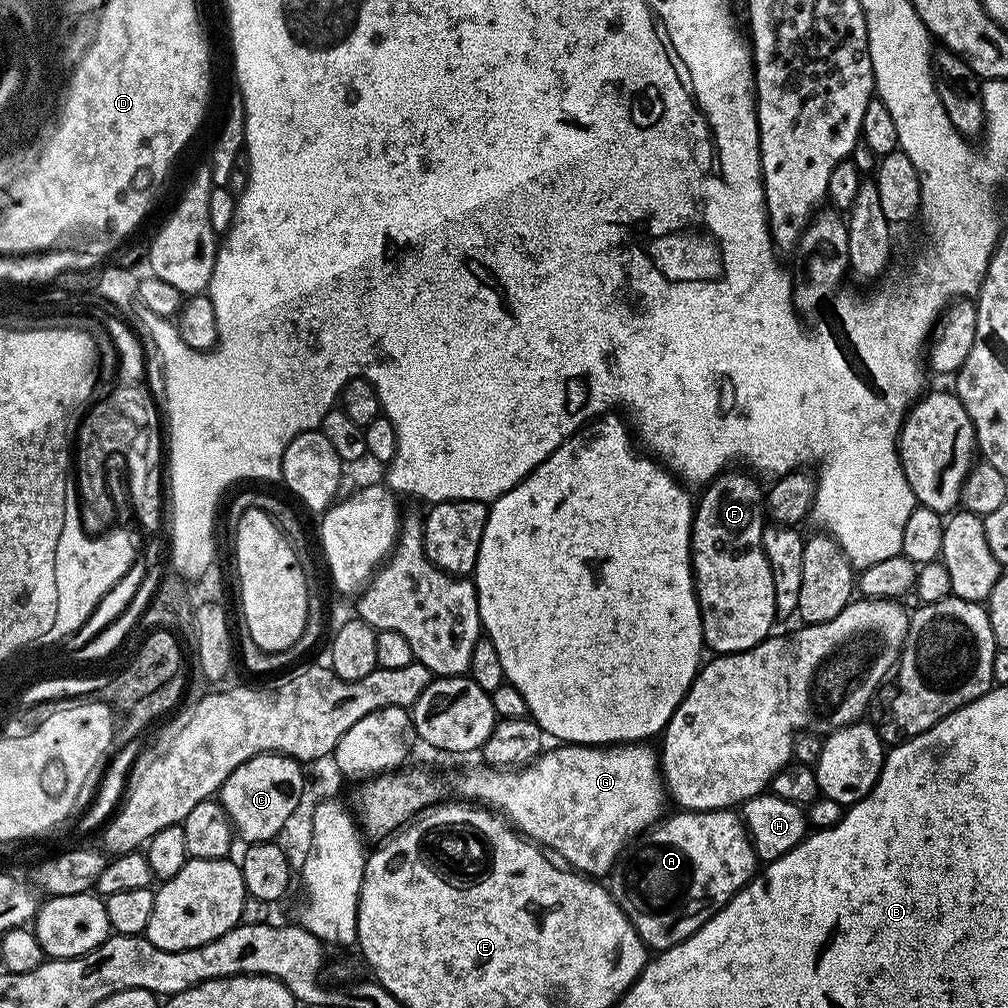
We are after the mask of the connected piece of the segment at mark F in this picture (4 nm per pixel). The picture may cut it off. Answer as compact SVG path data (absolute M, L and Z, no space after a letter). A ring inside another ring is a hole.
M726 470L706 487L693 511L691 548L692 572L695 592L699 600L705 647L715 655L745 652L767 639L777 621L774 580L762 550L761 534L764 531L764 494L757 482L742 472Z

